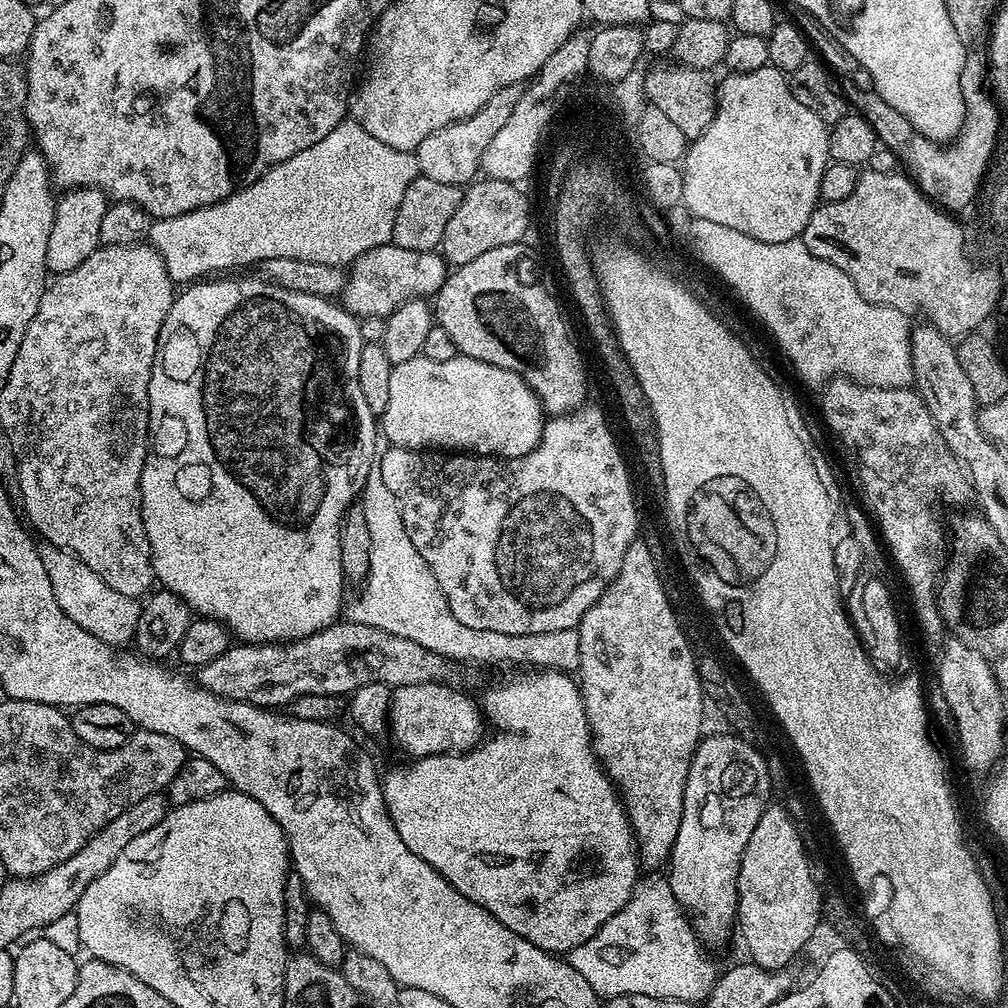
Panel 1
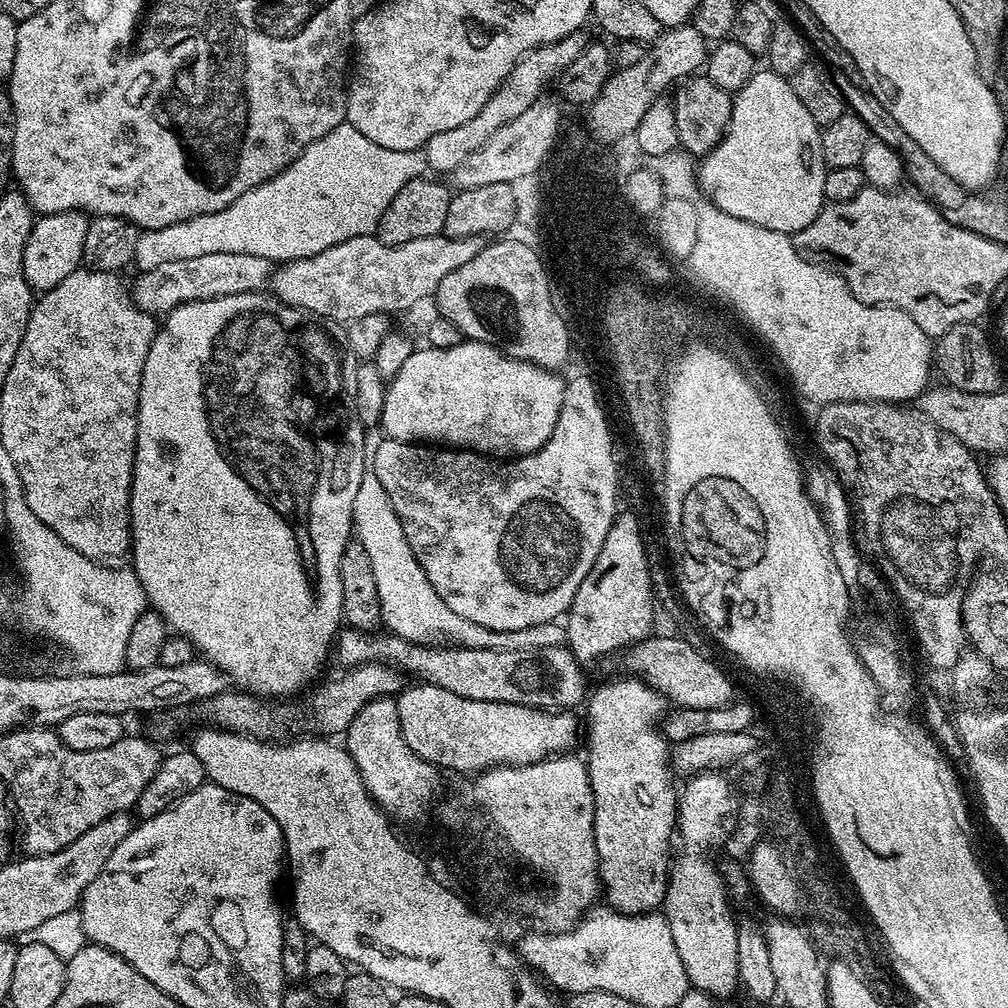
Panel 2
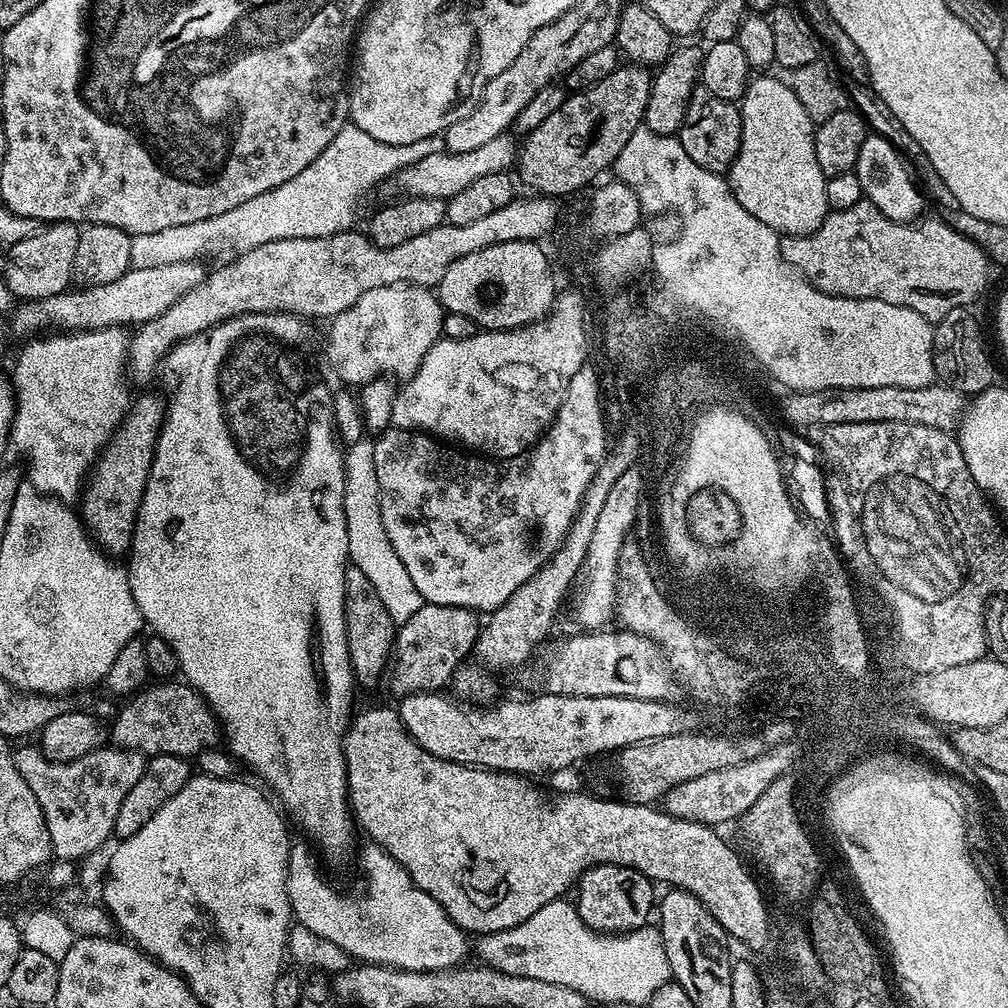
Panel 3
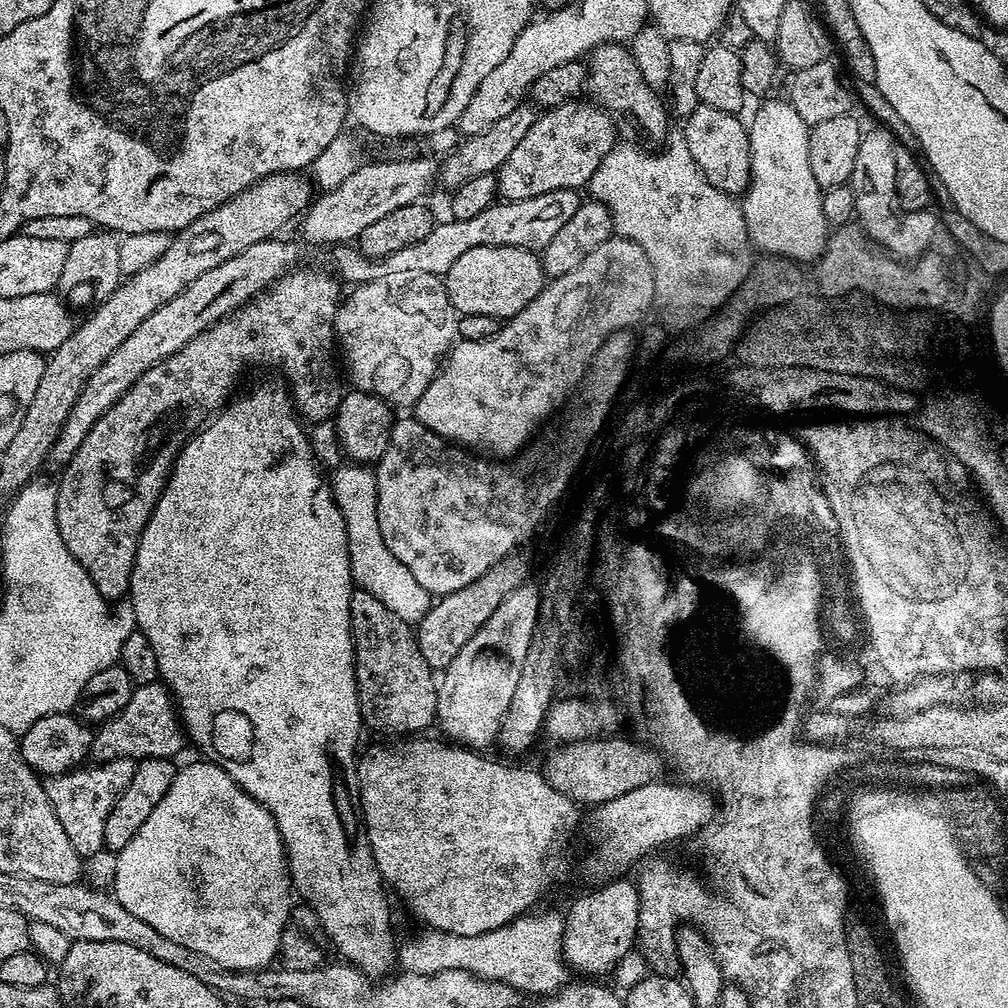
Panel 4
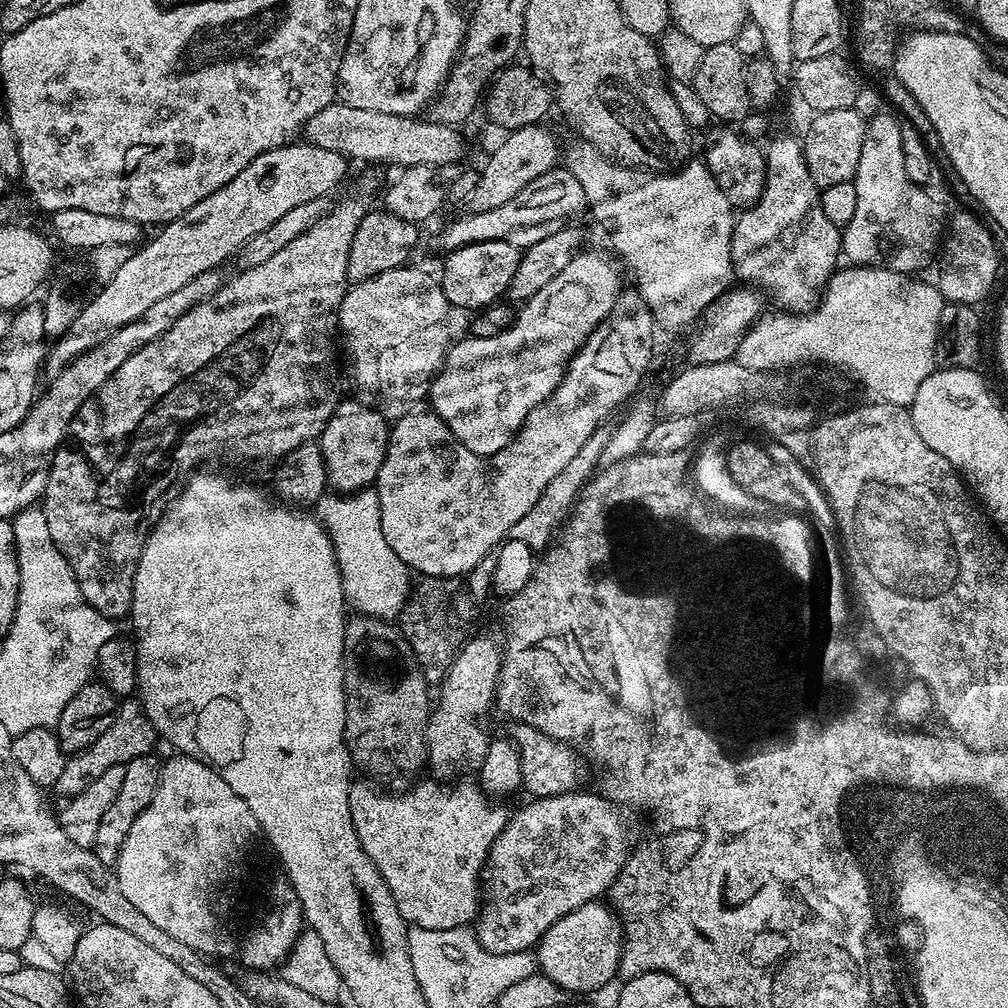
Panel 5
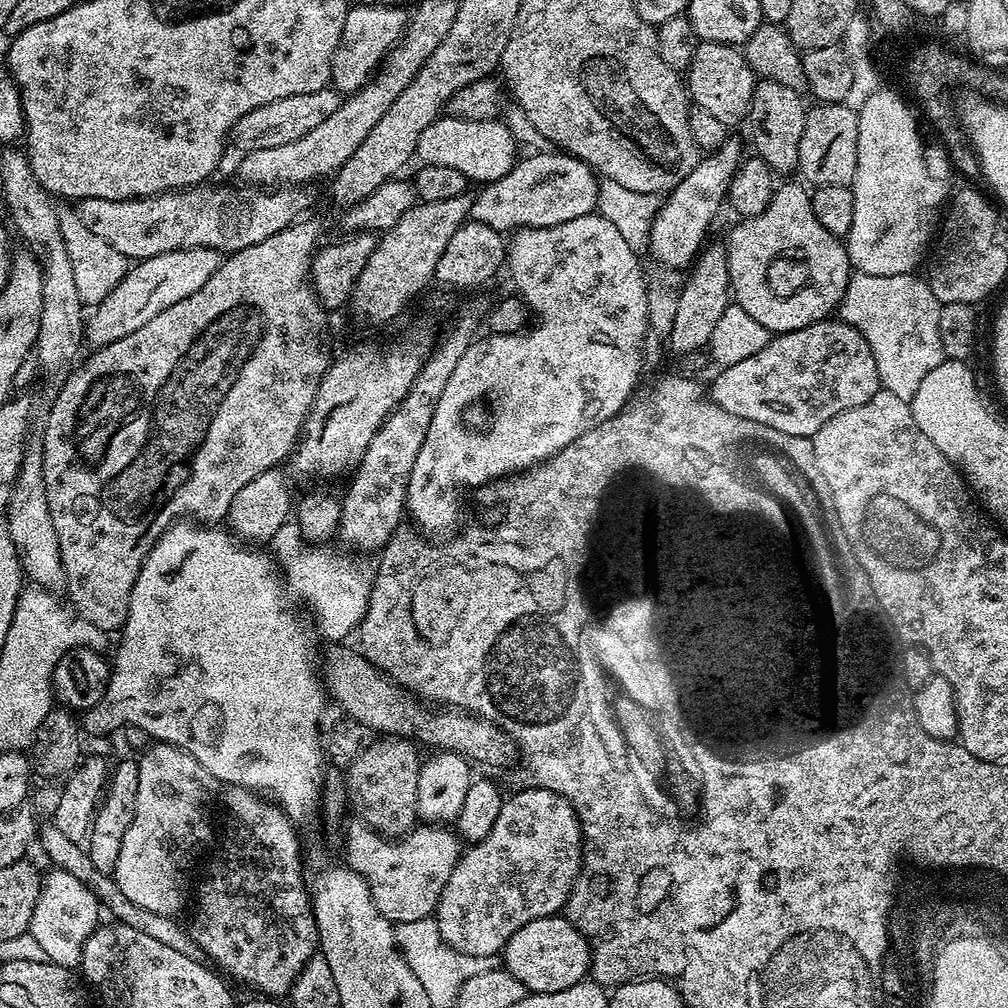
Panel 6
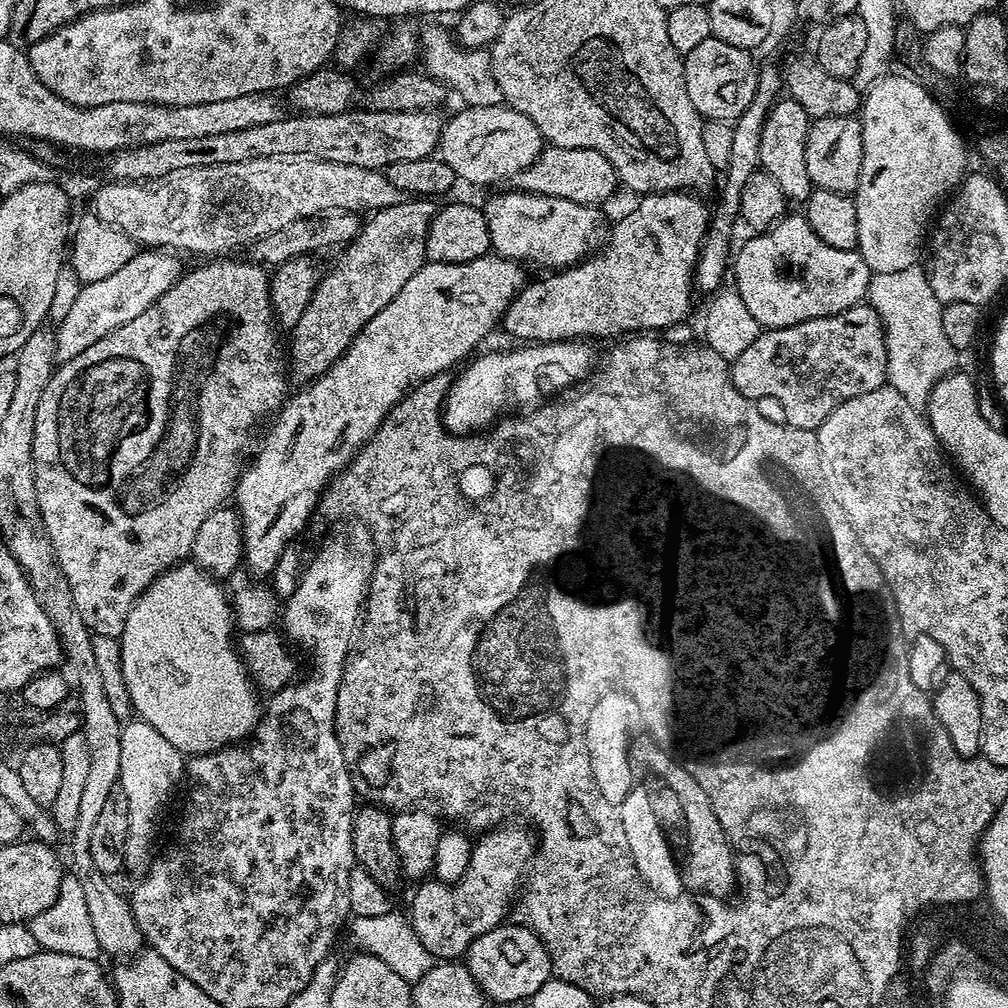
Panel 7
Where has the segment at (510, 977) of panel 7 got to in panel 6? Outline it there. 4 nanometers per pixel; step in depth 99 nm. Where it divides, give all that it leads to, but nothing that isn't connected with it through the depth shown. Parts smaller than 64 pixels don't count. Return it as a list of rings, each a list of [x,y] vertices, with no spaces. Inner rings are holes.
[[[562,914],[540,917],[528,922],[506,942],[502,959],[503,967],[518,978],[529,993],[557,992],[580,983],[589,975],[592,950],[588,939]]]

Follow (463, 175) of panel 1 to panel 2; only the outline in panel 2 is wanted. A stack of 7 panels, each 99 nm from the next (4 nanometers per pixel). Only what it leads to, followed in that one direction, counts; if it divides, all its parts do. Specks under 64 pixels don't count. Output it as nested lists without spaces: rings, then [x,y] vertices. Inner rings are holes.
[[[583,31],[571,32],[558,42],[544,44],[541,48],[526,52],[514,70],[510,70],[507,78],[500,83],[498,90],[490,94],[486,106],[482,106],[482,110],[470,118],[470,122],[462,122],[462,126],[454,126],[454,130],[442,130],[442,134],[434,134],[434,138],[425,142],[422,151],[426,154],[429,169],[433,173],[455,173],[456,168],[462,166],[462,162],[466,162],[466,158],[470,158],[470,154],[474,154],[474,150],[478,150],[478,146],[490,138],[490,134],[494,134],[494,130],[506,126],[506,122],[514,122],[514,118],[518,118],[525,110],[530,110],[532,103],[545,95],[544,87],[551,80],[553,83],[566,70],[566,66],[570,66],[570,62],[582,54],[586,43],[584,35]]]

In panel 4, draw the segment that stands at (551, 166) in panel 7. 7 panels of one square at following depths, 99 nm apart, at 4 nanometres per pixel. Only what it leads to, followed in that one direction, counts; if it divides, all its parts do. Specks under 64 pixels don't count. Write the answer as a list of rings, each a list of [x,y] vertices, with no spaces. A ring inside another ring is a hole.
[[[574,188],[550,190],[537,197],[522,198],[521,201],[504,200],[494,203],[474,218],[448,218],[445,219],[445,224],[444,221],[437,223],[430,234],[422,238],[422,242],[414,242],[414,246],[406,246],[381,260],[371,260],[356,246],[336,246],[331,249],[332,256],[336,259],[334,272],[348,286],[374,282],[374,278],[382,278],[386,274],[402,274],[405,270],[443,277],[450,266],[454,266],[454,262],[458,262],[458,258],[462,258],[466,250],[474,250],[474,246],[518,246],[541,250],[578,210],[582,203],[582,196],[579,195],[581,193]]]

